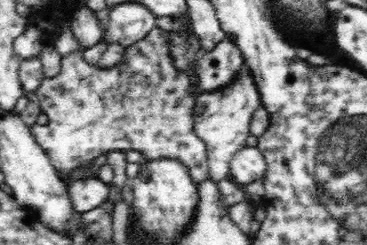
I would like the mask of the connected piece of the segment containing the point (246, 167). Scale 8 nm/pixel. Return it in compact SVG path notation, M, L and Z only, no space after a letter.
M244 146L231 159L229 177L238 184L246 185L262 179L267 170L265 157L259 147Z

